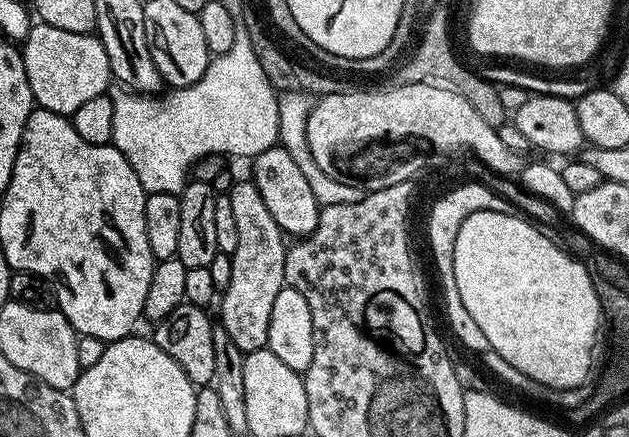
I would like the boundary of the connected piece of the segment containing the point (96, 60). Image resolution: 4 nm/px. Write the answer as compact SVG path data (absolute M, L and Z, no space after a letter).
M35 23L21 42L21 52L31 95L40 109L70 115L87 100L104 96L112 84L109 55L98 36L91 33L61 31L61 27Z

